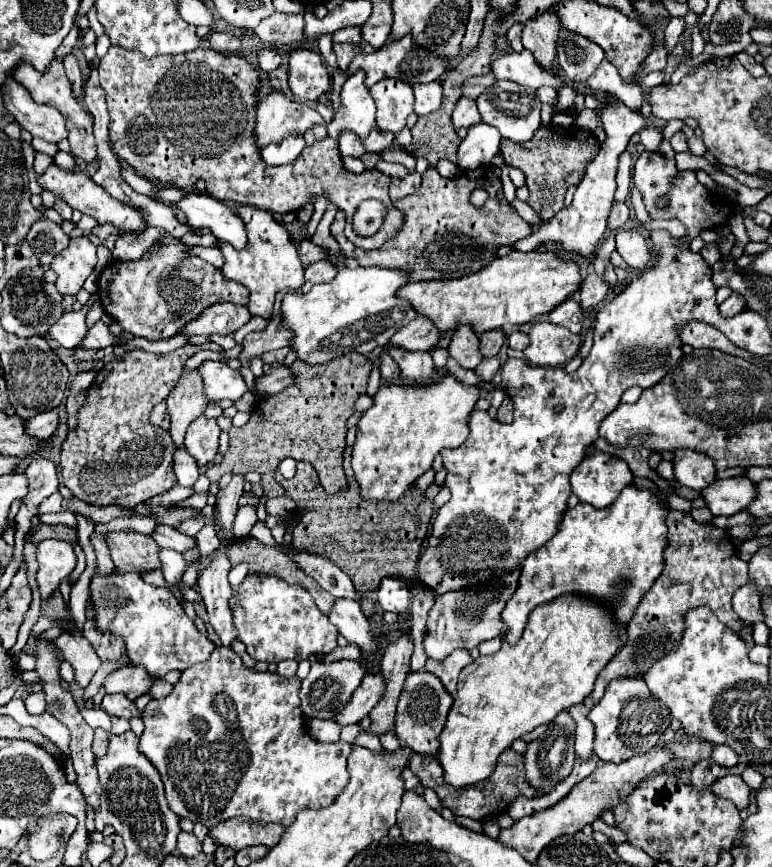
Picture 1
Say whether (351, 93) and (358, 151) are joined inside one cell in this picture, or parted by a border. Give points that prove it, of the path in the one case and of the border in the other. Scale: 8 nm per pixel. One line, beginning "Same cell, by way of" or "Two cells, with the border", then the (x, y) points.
Two cells, with the border (338, 142), (338, 139), (340, 139), (340, 135), (348, 131), (353, 131), (354, 133), (357, 133), (358, 137), (360, 137), (360, 139), (362, 140)

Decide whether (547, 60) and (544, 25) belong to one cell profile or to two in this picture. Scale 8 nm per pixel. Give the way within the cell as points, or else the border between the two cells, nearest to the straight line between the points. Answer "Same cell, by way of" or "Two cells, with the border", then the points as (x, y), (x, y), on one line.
Same cell, by way of (547, 43)

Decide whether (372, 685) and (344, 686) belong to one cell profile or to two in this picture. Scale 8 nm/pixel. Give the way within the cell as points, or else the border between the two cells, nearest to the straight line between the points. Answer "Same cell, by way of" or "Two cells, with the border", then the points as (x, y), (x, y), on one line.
Two cells, with the border (334, 720), (334, 717), (344, 708), (344, 705), (348, 704), (352, 693), (355, 693), (355, 690), (362, 684), (366, 672)

